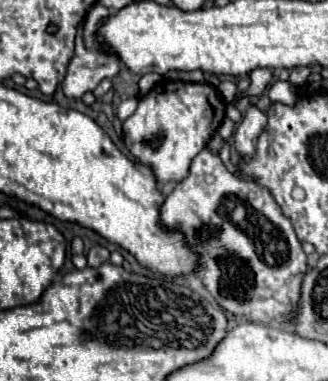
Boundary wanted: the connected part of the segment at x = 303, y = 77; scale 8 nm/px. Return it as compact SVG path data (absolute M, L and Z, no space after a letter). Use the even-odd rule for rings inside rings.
M310 66L292 68L292 70L290 70L290 82L292 82L294 86L302 86L302 84L306 84L306 80L308 80L310 72L312 72L312 68L310 68Z

